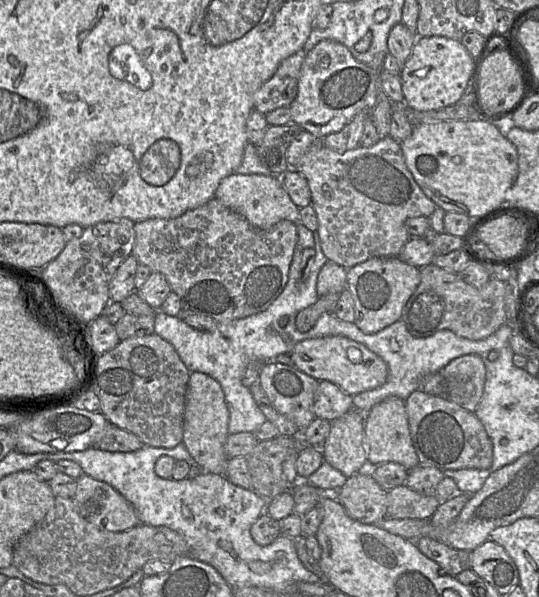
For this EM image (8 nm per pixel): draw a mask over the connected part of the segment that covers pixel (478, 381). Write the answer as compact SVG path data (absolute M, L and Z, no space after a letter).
M460 356L449 362L440 374L446 386L446 397L474 413L483 395L486 377L481 356Z

